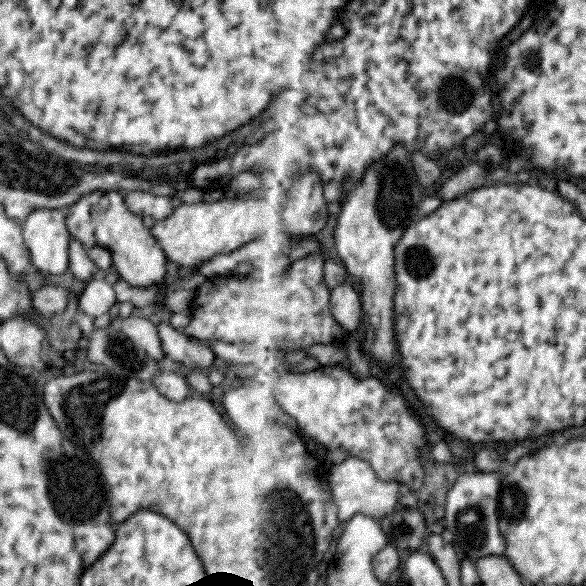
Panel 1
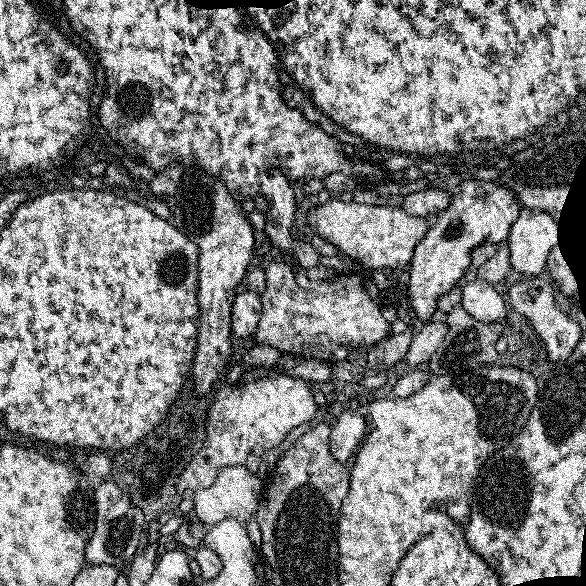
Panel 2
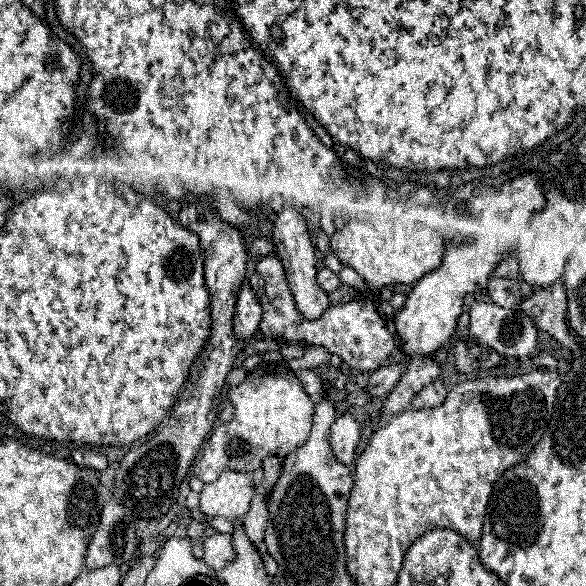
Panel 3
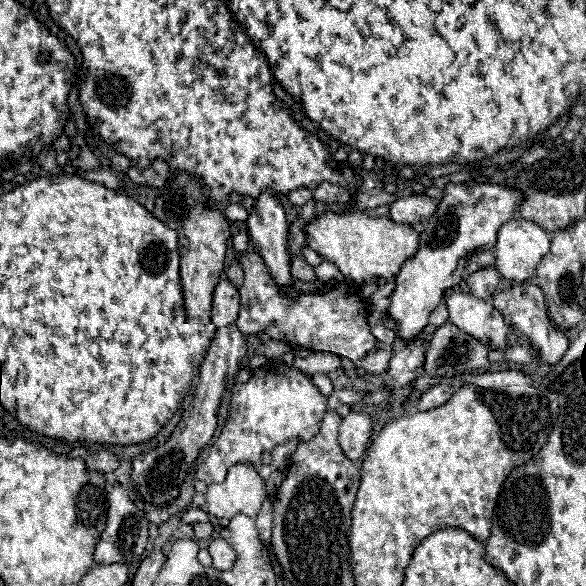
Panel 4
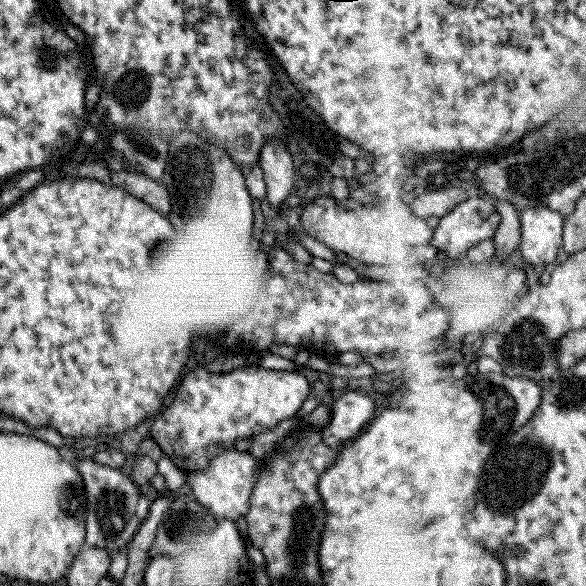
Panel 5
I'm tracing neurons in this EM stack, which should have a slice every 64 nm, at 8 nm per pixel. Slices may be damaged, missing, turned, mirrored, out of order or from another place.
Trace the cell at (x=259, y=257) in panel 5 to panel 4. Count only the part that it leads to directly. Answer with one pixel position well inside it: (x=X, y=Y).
(x=235, y=274)

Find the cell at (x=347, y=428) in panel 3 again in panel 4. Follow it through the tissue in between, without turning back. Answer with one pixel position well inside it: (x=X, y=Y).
(x=357, y=429)

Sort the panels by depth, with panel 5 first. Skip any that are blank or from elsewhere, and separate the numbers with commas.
5, 1, 2, 4, 3

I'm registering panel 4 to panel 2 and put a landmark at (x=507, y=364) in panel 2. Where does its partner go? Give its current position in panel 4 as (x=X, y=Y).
(x=496, y=371)

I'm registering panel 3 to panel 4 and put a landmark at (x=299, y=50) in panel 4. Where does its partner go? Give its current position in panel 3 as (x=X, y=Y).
(x=308, y=52)

